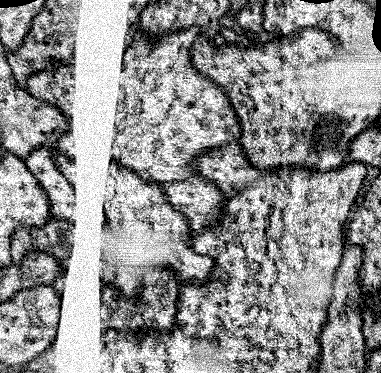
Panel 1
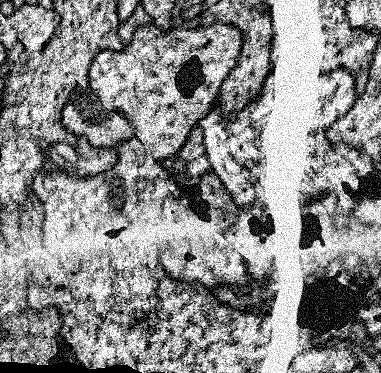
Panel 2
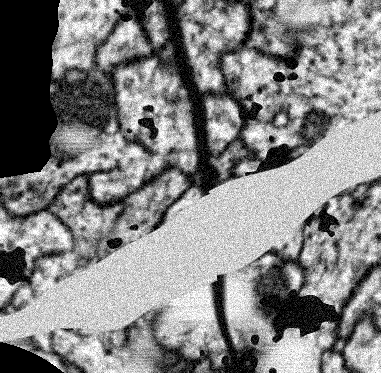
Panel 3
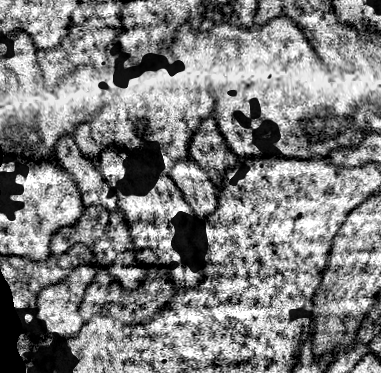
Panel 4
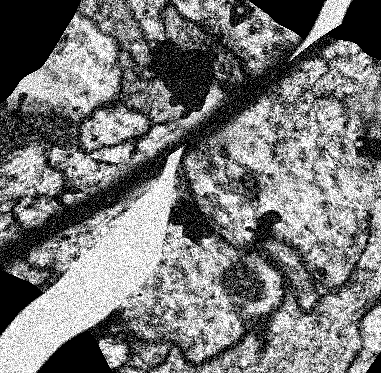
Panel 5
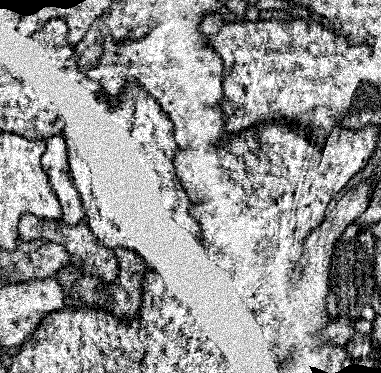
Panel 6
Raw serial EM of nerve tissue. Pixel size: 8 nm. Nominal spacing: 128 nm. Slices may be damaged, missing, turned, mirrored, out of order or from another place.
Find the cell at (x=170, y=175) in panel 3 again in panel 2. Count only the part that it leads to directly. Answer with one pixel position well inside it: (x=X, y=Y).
(x=251, y=69)

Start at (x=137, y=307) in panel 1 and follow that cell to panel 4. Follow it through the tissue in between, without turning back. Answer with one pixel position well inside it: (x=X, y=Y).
(x=103, y=297)

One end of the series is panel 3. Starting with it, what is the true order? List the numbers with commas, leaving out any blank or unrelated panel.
3, 2, 5, 4, 1, 6

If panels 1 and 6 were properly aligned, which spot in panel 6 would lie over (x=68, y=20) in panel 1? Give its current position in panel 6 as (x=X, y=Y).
(x=133, y=23)

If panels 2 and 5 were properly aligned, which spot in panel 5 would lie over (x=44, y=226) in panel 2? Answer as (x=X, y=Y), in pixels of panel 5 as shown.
(x=369, y=235)

